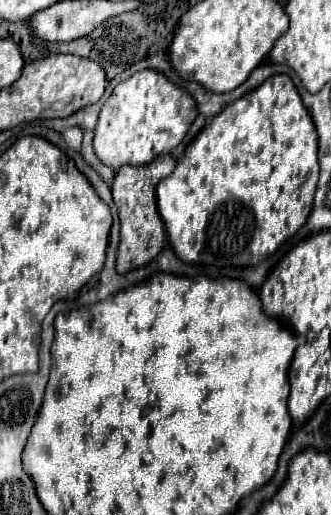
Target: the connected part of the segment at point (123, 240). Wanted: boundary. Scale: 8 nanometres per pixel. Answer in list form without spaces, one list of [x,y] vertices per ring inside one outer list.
[[[158,157],[152,161],[152,165],[122,165],[120,171],[114,177],[112,183],[112,197],[118,207],[120,217],[120,249],[116,259],[116,271],[120,275],[138,269],[146,263],[150,263],[164,247],[166,231],[160,221],[158,209],[156,209],[156,185],[168,177],[176,167],[176,161],[168,157]]]

